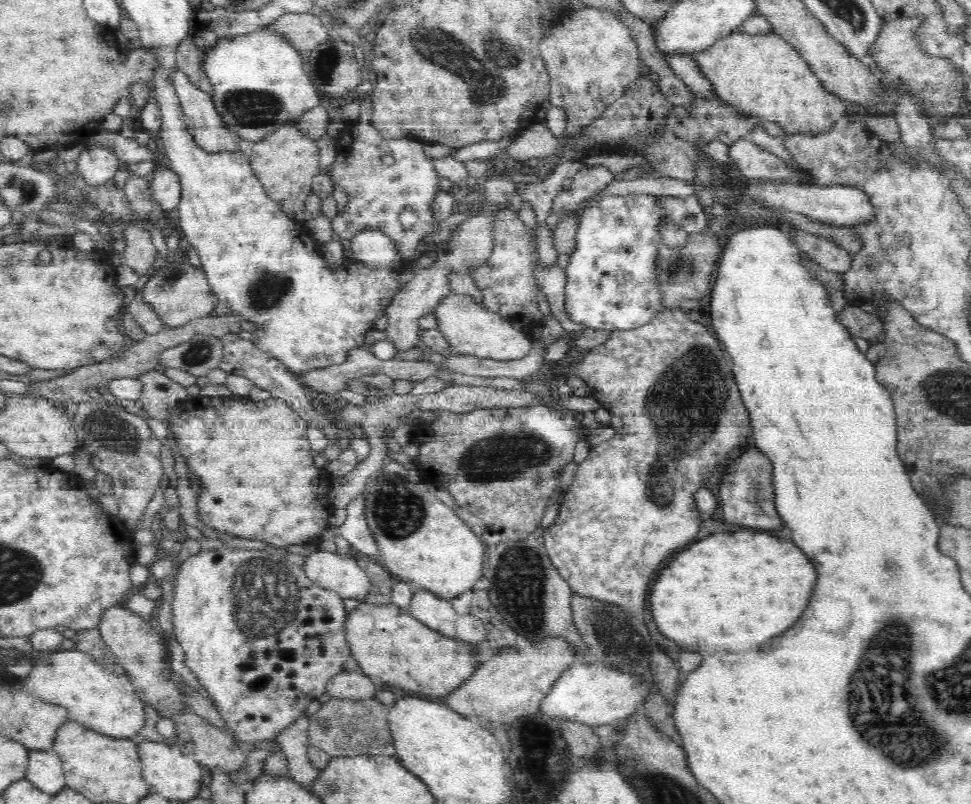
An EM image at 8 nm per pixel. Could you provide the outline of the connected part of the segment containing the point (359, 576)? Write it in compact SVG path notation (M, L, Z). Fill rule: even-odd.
M317 550L305 557L303 571L316 586L333 590L342 598L363 602L370 592L369 576L351 556Z

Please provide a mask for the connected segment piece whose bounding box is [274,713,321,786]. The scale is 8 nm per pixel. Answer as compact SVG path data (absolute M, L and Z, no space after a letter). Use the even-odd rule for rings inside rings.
M303 713L274 738L279 750L288 760L289 777L301 786L310 784L321 771L308 758L312 751L308 738L309 722L310 719Z

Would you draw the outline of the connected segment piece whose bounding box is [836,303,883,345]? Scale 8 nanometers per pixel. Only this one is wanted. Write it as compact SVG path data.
M849 304L843 311L837 312L836 317L840 323L846 327L846 331L850 333L850 337L854 340L856 338L864 338L874 344L878 337L883 332L883 322L878 314L866 313L860 309L860 306Z

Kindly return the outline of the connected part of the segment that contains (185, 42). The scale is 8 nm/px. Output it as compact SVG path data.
M190 35L186 36L176 48L176 64L188 79L212 98L210 79L203 70L203 48L198 48Z

